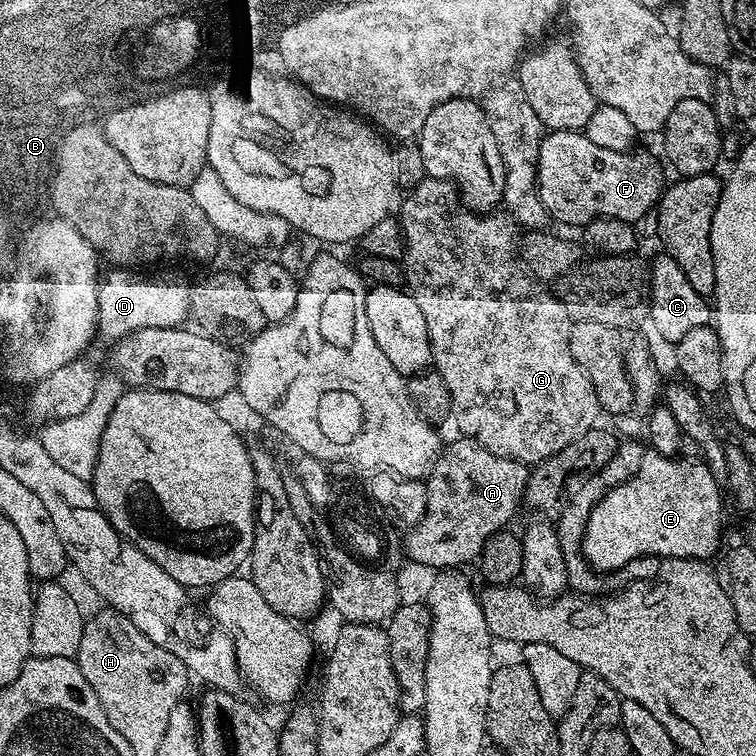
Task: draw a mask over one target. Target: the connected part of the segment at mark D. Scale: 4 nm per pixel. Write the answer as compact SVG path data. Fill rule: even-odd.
M112 270L108 277L99 281L98 290L99 318L97 320L99 339L115 342L143 328L179 328L190 316L190 292L180 284L167 284L164 280L143 280L131 276L128 270Z

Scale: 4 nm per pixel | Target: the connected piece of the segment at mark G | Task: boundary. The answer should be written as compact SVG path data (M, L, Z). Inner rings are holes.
M433 176L421 178L407 189L404 201L400 204L400 216L398 223L404 241L402 253L402 267L404 269L404 284L407 291L411 292L414 302L418 302L418 310L422 310L422 318L426 318L426 328L430 334L432 346L432 364L435 371L440 373L442 382L450 389L450 402L452 403L451 419L456 420L460 427L459 435L469 440L476 440L490 451L500 456L509 456L512 460L518 460L521 464L535 466L541 460L558 454L570 442L574 442L586 430L597 427L599 416L602 416L602 409L594 386L590 378L578 366L574 354L570 354L570 334L572 333L573 317L569 316L564 303L556 297L555 291L548 292L541 281L533 278L522 267L518 259L518 236L516 231L518 225L511 216L507 214L481 214L468 207L464 203L459 188L450 180L439 180Z

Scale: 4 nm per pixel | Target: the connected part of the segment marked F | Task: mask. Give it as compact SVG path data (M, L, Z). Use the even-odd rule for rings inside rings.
M580 130L549 131L540 142L536 163L536 187L549 217L583 226L599 216L637 222L647 212L649 215L660 199L666 179L659 162L650 153L635 152L594 146Z

